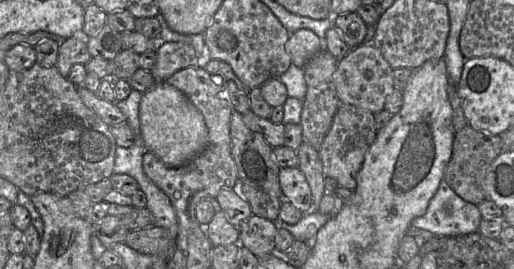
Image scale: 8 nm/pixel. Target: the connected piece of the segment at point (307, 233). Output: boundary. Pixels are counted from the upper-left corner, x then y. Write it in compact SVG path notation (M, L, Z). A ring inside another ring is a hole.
M336 196L334 209L329 214L322 214L318 211L309 211L295 224L288 224L277 218L273 222L277 229L284 228L288 230L295 240L305 242L312 249L315 244L315 238L319 229L342 207L343 202Z

